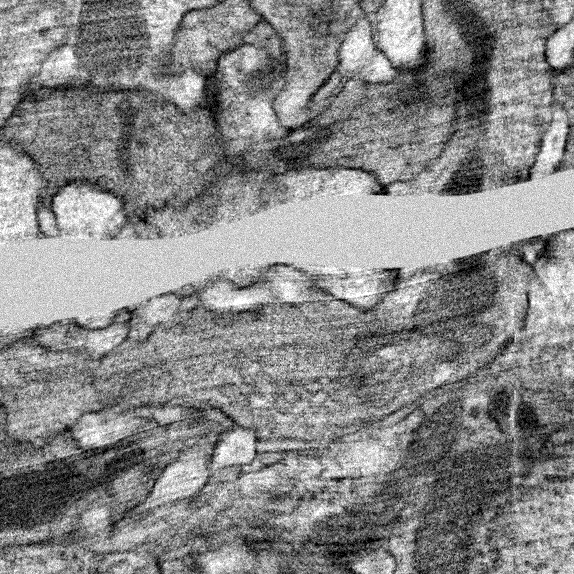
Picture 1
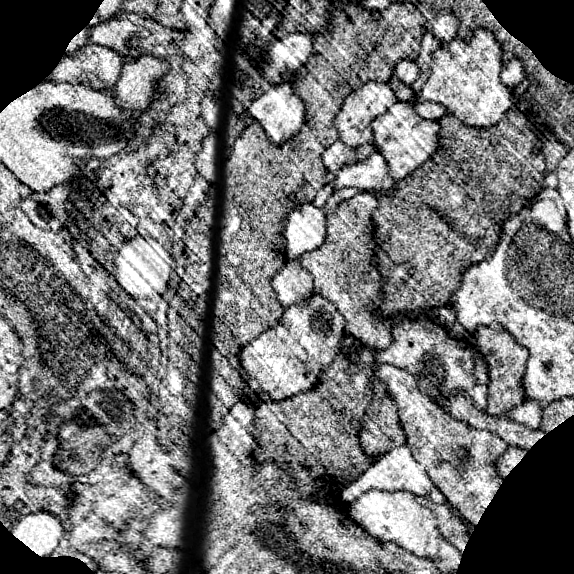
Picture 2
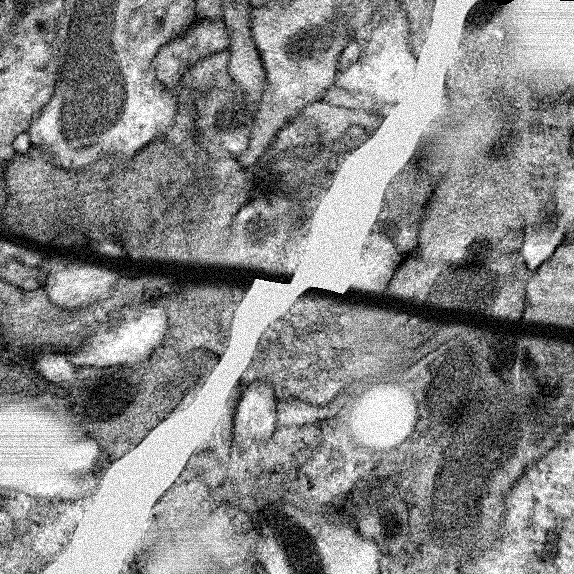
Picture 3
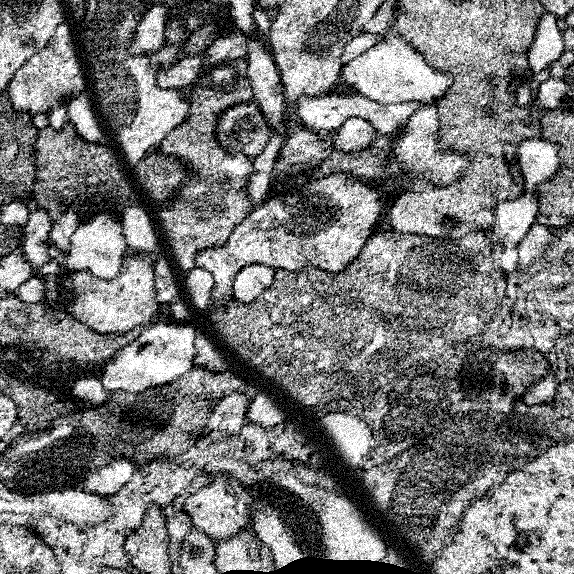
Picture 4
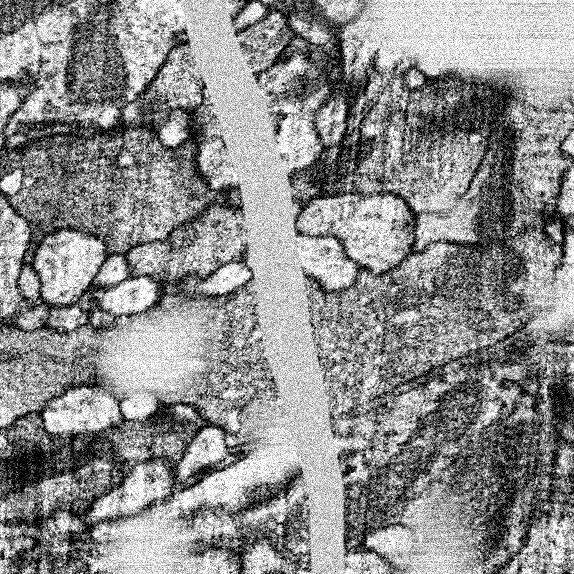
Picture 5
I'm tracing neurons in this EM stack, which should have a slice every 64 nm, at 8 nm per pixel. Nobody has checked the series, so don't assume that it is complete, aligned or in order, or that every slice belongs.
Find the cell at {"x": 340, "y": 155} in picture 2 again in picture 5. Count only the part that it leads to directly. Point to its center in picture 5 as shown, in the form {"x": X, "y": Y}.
{"x": 102, "y": 320}

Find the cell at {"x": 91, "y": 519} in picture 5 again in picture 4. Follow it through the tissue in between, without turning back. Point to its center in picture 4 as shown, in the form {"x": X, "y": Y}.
{"x": 231, "y": 413}

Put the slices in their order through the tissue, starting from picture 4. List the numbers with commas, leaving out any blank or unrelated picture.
4, 3, 2, 1, 5

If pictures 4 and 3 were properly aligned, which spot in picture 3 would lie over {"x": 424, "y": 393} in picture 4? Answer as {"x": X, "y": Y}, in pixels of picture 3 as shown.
{"x": 457, "y": 363}

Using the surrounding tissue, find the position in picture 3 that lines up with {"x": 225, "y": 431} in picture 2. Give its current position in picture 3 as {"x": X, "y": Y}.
{"x": 441, "y": 258}

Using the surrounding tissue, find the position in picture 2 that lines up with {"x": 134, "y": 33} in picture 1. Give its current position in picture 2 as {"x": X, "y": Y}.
{"x": 539, "y": 294}

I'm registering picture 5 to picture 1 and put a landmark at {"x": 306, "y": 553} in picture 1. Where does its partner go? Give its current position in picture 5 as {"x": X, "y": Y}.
{"x": 285, "y": 540}

